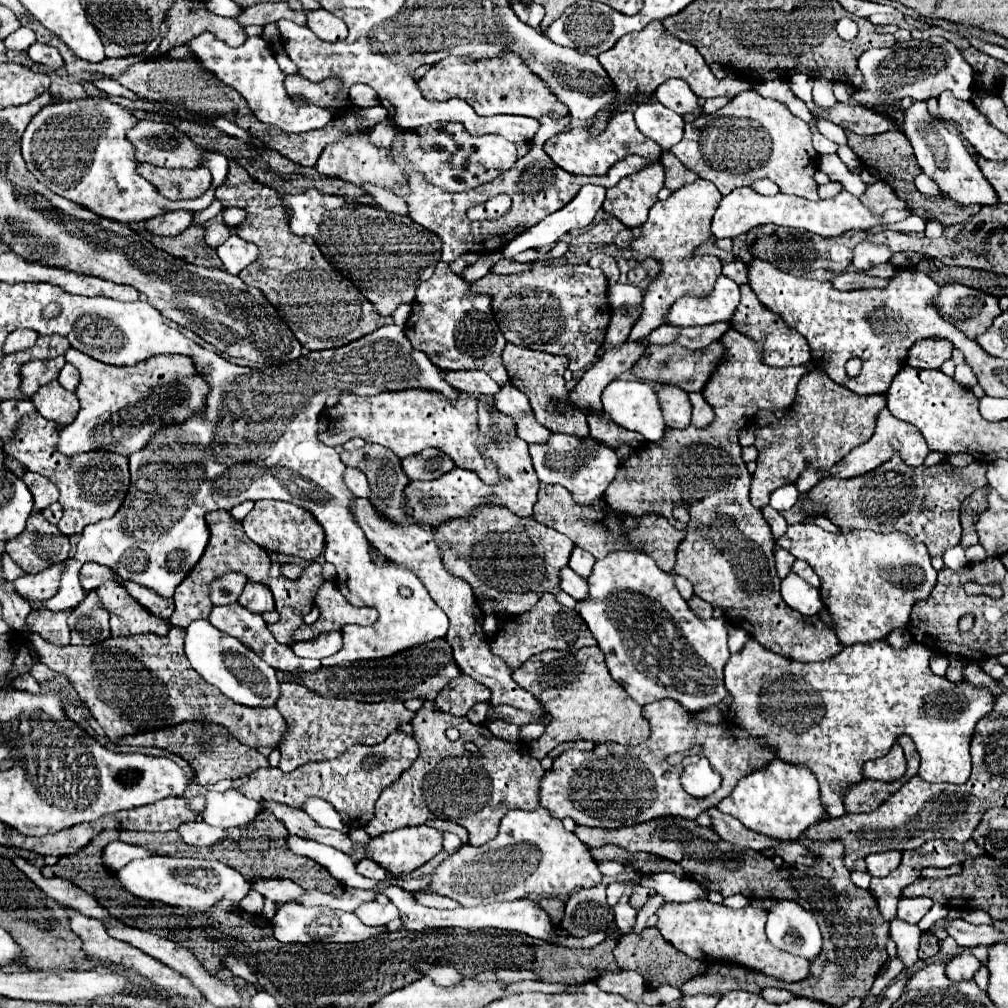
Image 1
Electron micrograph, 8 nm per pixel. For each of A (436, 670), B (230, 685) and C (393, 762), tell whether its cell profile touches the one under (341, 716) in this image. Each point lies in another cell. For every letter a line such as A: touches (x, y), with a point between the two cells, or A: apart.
A: touches (338, 698)
B: touches (279, 695)
C: touches (339, 755)

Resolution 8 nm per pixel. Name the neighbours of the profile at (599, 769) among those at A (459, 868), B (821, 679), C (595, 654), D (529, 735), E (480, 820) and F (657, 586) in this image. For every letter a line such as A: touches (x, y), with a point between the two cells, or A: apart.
A: touches (550, 813)
B: touches (752, 736)
C: touches (631, 745)
D: apart
E: touches (539, 789)
F: touches (671, 700)

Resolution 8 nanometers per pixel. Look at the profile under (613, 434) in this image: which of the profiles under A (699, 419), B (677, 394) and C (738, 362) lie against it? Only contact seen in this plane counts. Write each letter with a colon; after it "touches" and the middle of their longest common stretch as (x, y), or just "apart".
A: apart
B: apart
C: touches (639, 445)

